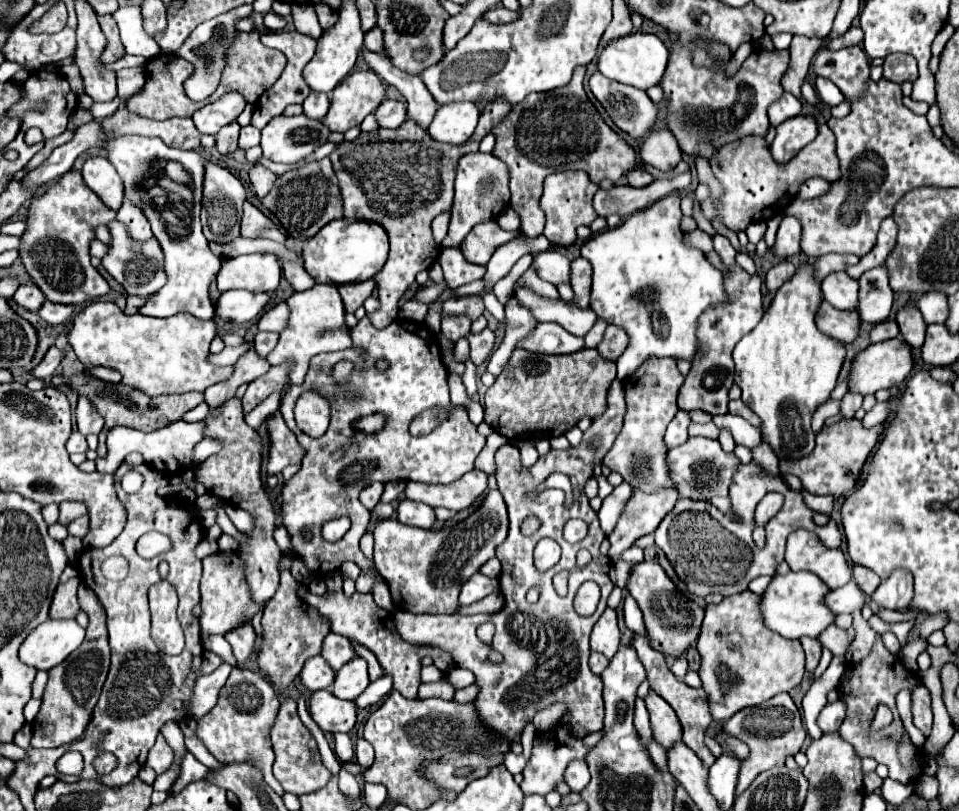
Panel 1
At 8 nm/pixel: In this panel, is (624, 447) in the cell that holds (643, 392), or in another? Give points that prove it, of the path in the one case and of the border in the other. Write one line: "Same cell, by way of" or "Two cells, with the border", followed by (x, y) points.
Same cell, by way of (634, 442)

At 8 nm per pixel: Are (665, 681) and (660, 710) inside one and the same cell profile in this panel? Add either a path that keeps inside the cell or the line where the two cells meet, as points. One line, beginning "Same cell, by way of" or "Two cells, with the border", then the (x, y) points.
Two cells, with the border (651, 689), (659, 694), (665, 702), (668, 702), (675, 711), (675, 714), (677, 714), (677, 718), (682, 726), (682, 741)

